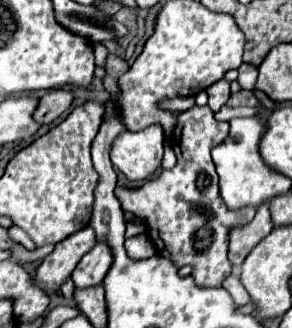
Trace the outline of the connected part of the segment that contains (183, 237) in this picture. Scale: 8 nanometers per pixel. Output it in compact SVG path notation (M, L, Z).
M193 106L191 110L181 112L171 138L177 164L171 170L161 170L157 178L147 180L139 188L117 188L115 194L123 212L131 212L147 224L157 254L169 258L179 268L183 264L193 266L193 278L199 286L221 286L231 274L231 262L227 260L229 232L237 226L249 224L257 210L255 206L229 210L219 194L211 148L225 140L227 134L229 122L215 120L209 106Z

